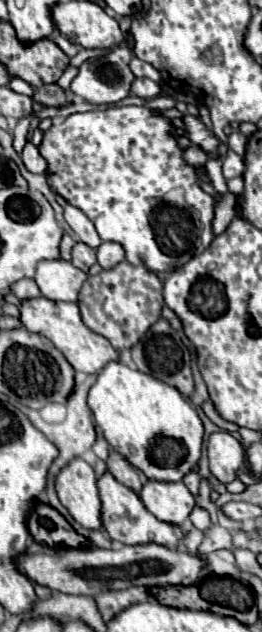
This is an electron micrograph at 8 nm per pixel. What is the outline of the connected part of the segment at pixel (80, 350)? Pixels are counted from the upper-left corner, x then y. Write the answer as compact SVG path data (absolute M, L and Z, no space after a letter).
M40 295L40 297L34 297L34 299L22 299L18 309L20 309L20 323L28 331L34 331L34 333L40 333L40 335L48 337L54 343L54 347L62 351L62 355L68 359L68 363L76 371L98 373L98 371L102 371L102 367L108 361L118 361L118 357L120 357L120 353L114 351L114 347L110 347L110 343L102 335L90 331L82 323L82 317L80 317L80 311L78 311L76 303L52 301L52 299L46 299L46 297Z

